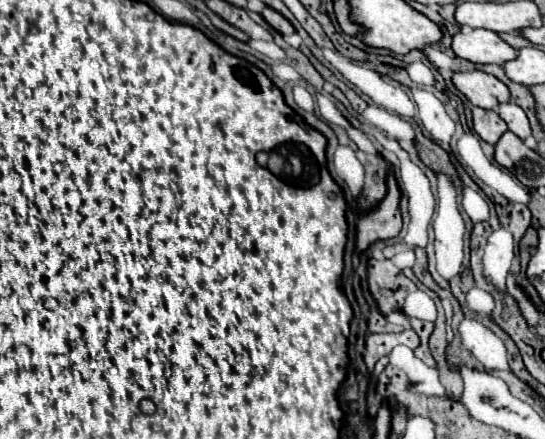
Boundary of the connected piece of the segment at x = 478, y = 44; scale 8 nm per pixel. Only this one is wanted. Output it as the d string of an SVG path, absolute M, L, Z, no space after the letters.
M463 30L453 36L453 52L475 64L505 64L517 58L513 46L489 30Z

